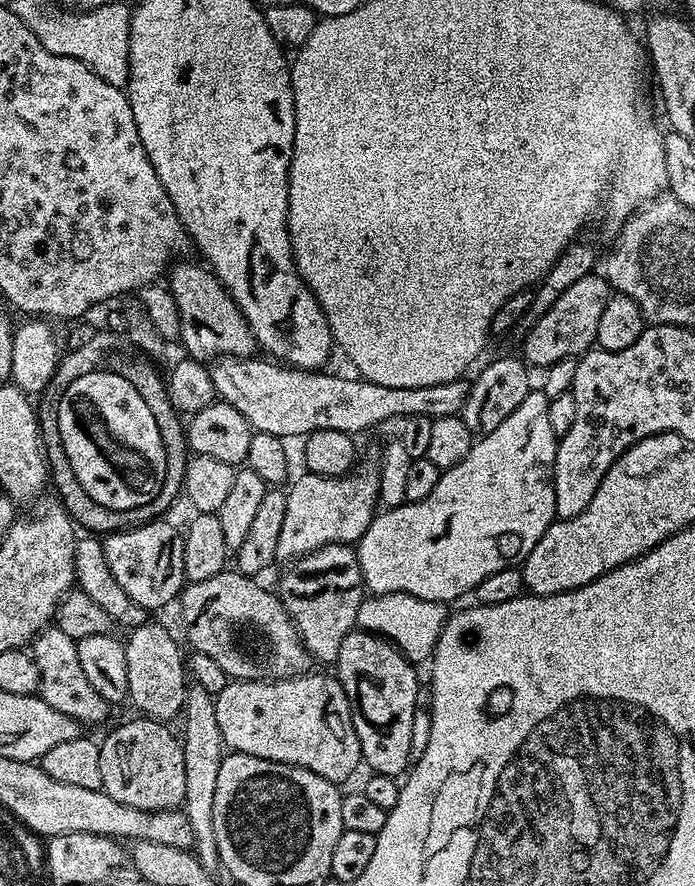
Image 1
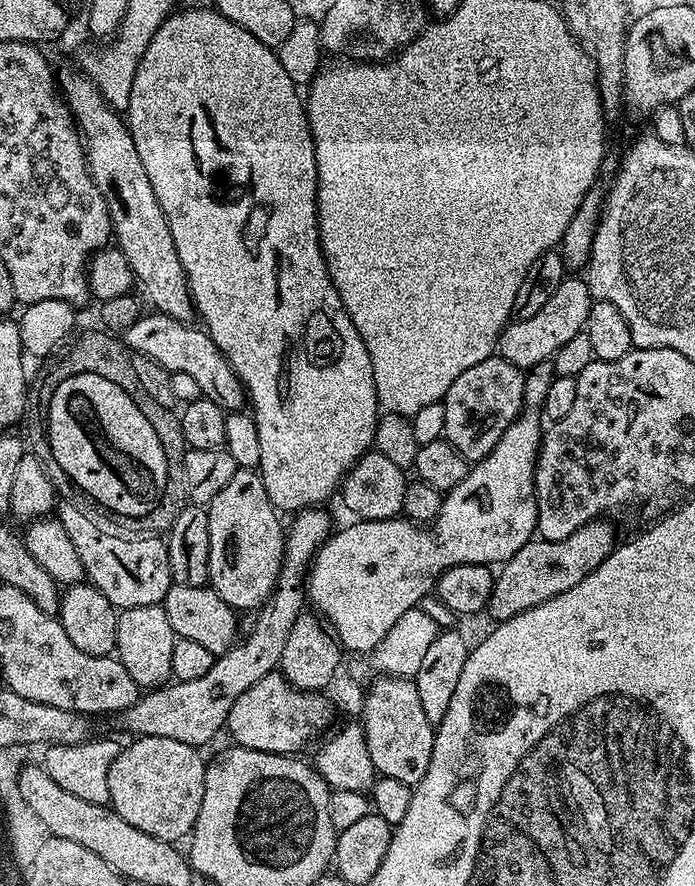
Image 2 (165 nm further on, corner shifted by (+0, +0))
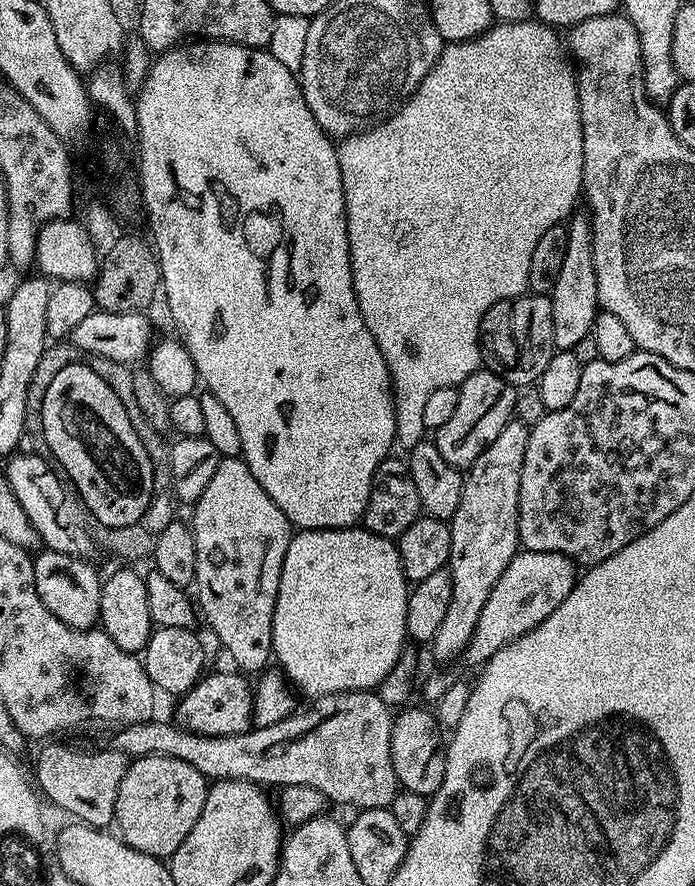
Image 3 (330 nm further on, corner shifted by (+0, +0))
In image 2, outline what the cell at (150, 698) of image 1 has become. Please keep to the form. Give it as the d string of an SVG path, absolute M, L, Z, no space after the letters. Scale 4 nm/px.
M155 604L125 608L116 618L115 655L122 662L122 666L126 666L126 674L130 674L130 678L134 678L134 682L142 690L163 688L172 680L170 657L177 638L163 606Z

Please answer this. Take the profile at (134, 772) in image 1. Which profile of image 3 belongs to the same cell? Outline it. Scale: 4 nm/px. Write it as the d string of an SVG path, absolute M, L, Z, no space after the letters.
M138 756L129 763L126 778L122 778L122 786L118 786L118 802L116 803L115 827L124 843L142 854L150 854L157 858L171 858L186 842L186 834L194 830L194 822L198 822L198 814L202 814L202 806L206 806L206 794L210 787L207 776L203 776L190 762L182 762L169 756Z

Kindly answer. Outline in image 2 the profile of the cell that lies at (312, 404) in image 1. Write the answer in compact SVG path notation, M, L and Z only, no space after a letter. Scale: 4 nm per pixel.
M155 310L149 313L149 316L148 313L141 315L140 320L122 334L122 340L128 348L137 356L153 359L170 373L190 374L190 378L198 382L201 397L214 402L225 413L241 411L246 404L245 386L203 327L192 322L175 320Z

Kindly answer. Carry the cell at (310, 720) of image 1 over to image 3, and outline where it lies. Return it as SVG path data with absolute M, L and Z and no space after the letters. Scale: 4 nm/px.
M239 671L212 672L201 675L196 685L179 697L180 705L176 708L175 723L185 728L187 732L197 732L203 736L237 736L252 727L252 694L254 691L251 683L247 684L245 677Z

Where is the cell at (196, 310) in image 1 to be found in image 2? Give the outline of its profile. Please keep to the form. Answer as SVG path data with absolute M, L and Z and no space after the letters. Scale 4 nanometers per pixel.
M73 68L59 73L58 84L86 141L88 172L106 202L115 247L126 258L139 287L140 284L144 287L143 299L148 299L155 311L175 320L191 321L194 309L186 270L182 270L178 250L174 250L166 214L162 214L162 206L158 206L158 198L154 198L154 186L150 186L150 178L146 178L146 169L142 167L142 158L138 158L138 146L134 146L125 117L108 105L89 76Z

